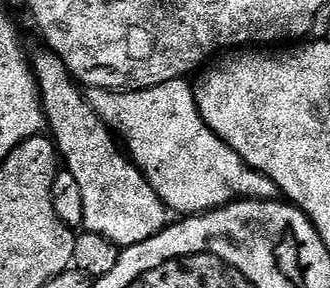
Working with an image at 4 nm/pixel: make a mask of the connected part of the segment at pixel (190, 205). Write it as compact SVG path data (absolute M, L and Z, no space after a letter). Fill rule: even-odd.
M186 79L136 92L93 88L86 93L95 113L117 133L132 164L175 214L198 214L237 200L274 200L280 190L270 176L253 170L201 118L195 89Z

